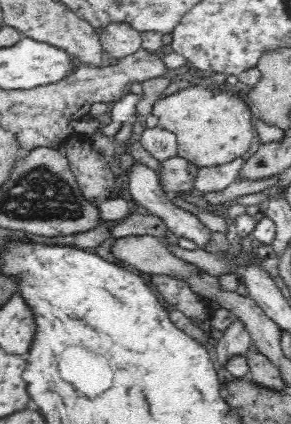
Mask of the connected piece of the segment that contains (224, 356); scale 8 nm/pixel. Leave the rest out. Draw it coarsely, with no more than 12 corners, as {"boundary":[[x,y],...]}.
{"boundary":[[235,319],[215,345],[223,370],[232,357],[245,355],[251,336]]}

